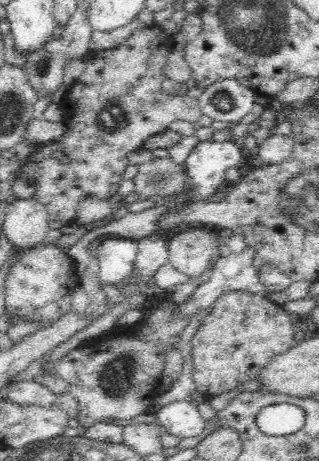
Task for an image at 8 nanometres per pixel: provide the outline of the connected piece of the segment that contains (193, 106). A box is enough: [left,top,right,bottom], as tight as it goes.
[16,26,203,230]

